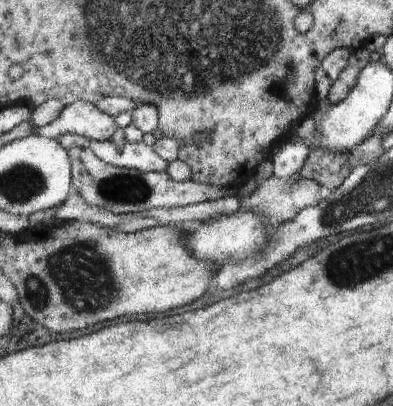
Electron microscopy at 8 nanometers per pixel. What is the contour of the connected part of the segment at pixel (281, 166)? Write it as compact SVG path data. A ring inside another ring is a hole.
M284 140L277 154L269 158L273 176L284 181L293 180L294 174L302 167L309 151L310 148L301 141Z

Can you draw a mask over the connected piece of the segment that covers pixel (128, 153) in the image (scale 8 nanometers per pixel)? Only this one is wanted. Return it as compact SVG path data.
M144 140L138 143L125 142L123 146L117 146L112 141L91 141L89 147L104 163L114 167L139 169L143 172L165 172L170 167L170 162Z

